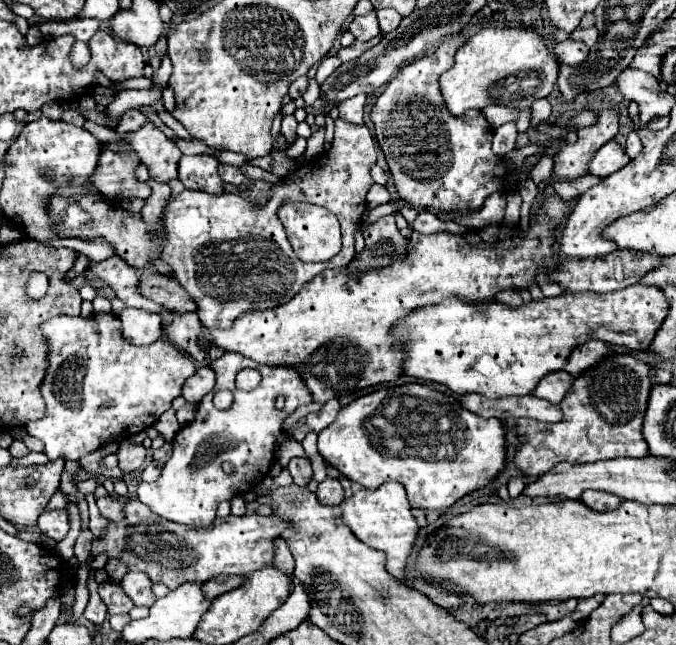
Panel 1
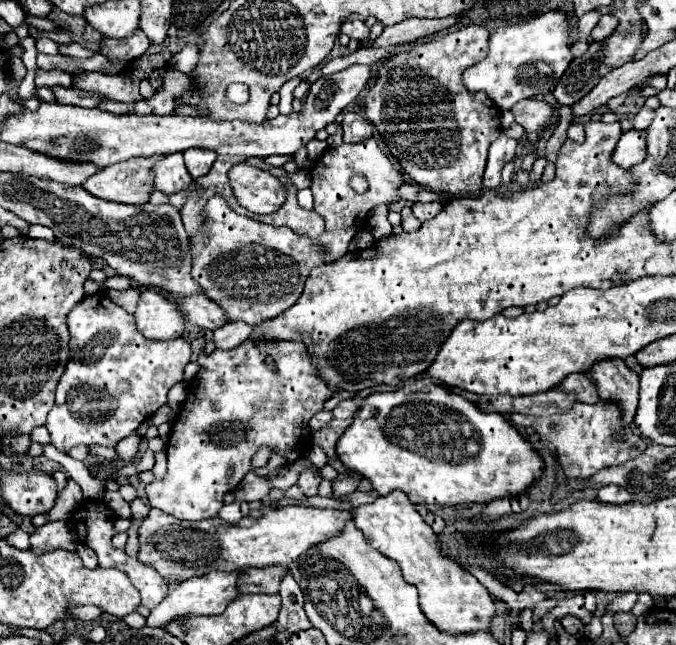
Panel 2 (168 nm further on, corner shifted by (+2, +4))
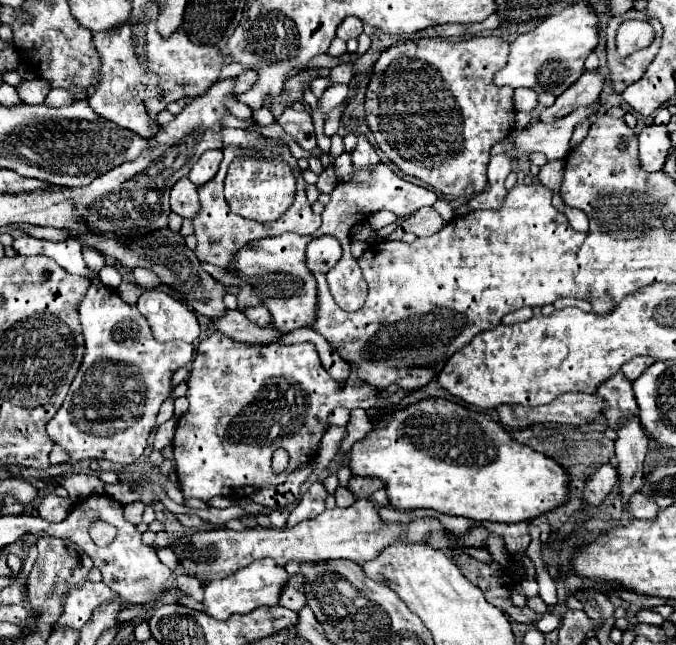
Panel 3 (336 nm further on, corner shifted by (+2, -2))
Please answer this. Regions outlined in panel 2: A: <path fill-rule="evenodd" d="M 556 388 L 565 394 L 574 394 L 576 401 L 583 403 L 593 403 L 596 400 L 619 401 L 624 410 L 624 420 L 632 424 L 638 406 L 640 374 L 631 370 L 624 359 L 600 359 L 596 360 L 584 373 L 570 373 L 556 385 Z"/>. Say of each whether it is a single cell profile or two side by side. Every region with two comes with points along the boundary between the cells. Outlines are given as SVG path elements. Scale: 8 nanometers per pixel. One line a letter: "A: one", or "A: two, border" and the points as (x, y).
A: two, border (583, 374), (592, 380), (592, 385), (600, 399)

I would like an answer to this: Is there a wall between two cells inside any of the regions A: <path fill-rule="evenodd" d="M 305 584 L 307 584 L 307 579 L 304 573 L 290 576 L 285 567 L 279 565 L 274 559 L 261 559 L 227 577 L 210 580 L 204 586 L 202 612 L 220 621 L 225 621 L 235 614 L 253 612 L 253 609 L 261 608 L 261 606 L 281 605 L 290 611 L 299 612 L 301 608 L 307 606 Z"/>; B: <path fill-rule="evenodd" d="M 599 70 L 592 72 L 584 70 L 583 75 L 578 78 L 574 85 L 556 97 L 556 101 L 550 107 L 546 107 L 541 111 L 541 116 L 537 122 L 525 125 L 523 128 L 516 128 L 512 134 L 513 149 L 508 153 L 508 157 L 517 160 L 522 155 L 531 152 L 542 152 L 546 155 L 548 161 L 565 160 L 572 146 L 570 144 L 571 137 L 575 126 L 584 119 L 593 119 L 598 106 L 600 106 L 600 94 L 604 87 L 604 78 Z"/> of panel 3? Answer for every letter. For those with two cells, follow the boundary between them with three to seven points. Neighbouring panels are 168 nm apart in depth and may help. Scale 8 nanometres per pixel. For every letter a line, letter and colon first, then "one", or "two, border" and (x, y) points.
A: two, border (291, 576), (280, 593), (279, 604)
B: two, border (599, 101), (596, 101), (591, 106), (577, 108), (566, 116), (552, 122), (539, 120)

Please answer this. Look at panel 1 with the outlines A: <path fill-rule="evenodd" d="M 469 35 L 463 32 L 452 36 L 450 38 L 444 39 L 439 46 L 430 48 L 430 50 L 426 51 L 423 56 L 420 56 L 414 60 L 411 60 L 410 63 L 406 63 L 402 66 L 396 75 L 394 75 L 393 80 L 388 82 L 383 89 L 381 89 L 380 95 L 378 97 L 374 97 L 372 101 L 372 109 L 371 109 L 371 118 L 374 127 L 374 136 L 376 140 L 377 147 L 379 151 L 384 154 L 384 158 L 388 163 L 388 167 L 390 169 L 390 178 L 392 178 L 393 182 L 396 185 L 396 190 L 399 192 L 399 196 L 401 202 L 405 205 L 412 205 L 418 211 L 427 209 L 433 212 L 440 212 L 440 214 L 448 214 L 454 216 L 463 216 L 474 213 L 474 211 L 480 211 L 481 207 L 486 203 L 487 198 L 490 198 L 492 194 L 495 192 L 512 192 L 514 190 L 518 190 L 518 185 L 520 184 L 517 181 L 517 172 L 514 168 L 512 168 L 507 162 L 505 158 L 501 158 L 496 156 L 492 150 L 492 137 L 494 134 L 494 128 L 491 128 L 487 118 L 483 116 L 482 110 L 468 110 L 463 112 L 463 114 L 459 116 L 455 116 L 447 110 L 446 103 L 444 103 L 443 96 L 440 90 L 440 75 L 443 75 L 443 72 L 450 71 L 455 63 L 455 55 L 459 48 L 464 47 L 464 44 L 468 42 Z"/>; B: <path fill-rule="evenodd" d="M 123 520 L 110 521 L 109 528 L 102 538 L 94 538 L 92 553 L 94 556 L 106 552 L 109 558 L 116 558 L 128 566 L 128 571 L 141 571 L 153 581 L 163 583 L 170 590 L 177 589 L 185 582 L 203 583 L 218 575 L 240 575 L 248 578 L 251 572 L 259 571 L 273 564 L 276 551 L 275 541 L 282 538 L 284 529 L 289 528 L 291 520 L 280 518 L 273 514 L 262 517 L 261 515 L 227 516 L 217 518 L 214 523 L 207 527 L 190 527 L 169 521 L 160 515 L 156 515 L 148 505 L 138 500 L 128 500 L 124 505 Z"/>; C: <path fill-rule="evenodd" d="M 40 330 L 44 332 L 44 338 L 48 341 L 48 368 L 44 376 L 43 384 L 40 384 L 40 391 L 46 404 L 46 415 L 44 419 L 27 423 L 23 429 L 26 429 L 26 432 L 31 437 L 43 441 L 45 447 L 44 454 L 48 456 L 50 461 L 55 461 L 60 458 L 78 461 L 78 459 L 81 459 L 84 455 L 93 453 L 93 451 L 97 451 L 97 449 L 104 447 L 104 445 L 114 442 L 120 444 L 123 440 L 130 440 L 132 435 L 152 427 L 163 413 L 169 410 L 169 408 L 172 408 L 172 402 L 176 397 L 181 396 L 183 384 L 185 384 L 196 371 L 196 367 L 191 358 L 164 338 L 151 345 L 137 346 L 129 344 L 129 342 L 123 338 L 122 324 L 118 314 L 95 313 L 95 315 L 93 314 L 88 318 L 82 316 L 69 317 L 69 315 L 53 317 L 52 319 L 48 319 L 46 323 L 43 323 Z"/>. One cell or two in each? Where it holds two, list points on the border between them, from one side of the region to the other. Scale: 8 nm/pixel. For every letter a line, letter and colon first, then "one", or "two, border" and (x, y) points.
A: one
B: one
C: one

